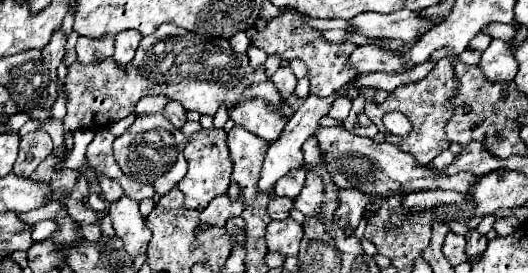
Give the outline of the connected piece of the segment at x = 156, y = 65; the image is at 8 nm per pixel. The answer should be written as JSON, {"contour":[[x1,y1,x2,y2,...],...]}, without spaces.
{"contour":[[163,24,161,28,157,28,157,32,145,36,141,40,141,46,137,48,135,58,121,68,113,58,101,60,101,62,93,62,93,64,81,64,81,62,73,62,69,66,67,78,65,78,65,90,67,90,67,116,63,118,63,128,65,134,67,132,75,132,81,128,91,128,91,130,103,130,105,124,111,126,113,122,129,116,137,104,137,100,141,100,143,96,167,96,169,100,177,100,181,102,181,106,185,110,195,110,199,114,209,114,215,116,215,112,225,104,227,110,231,110,233,106,247,102,247,100,265,100,269,110,281,114,285,120,289,120,293,116,293,108,287,100,281,98,281,94,275,90,275,84,271,82,271,78,267,76,265,68,259,66,257,70,251,66,249,56,243,52,235,52,231,42,227,38,205,38,205,36,197,36,185,28,173,26,173,24]]}

